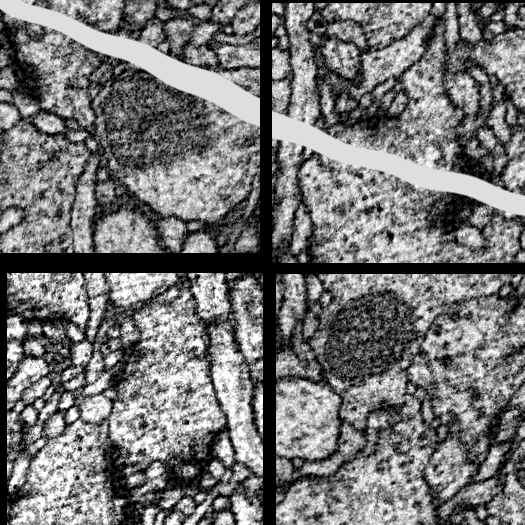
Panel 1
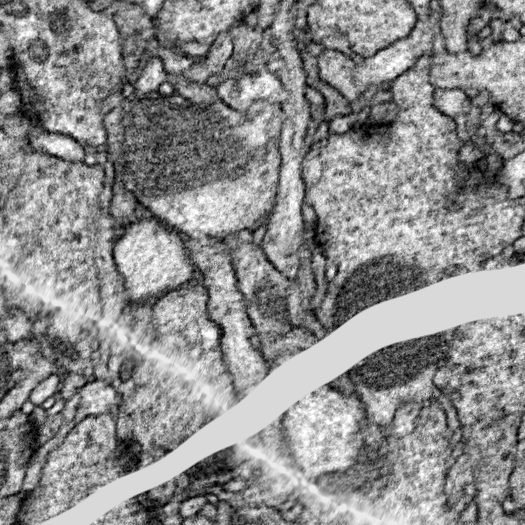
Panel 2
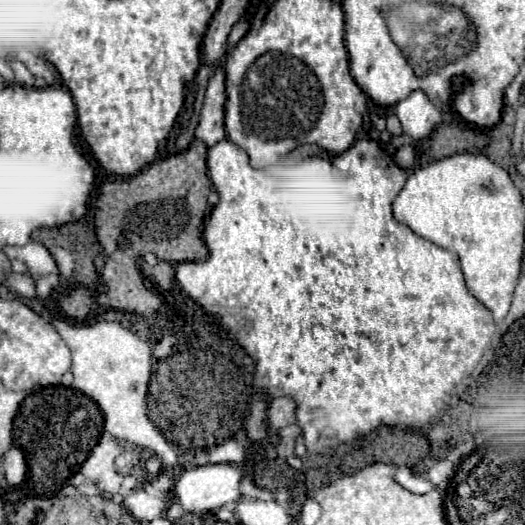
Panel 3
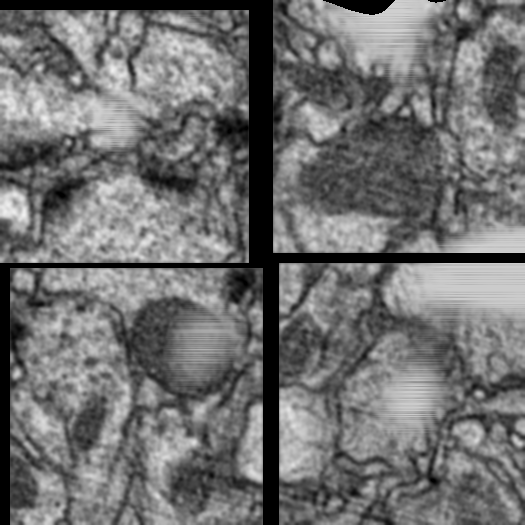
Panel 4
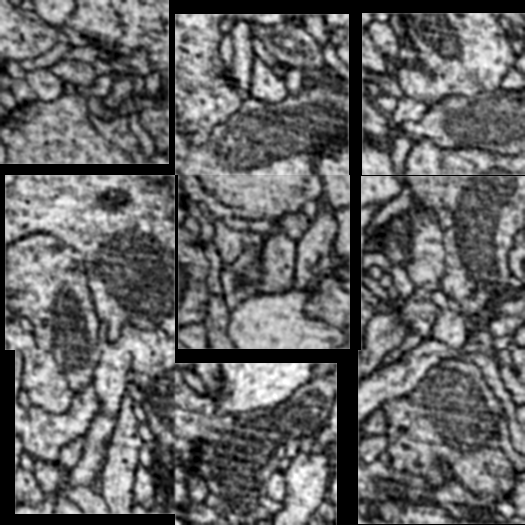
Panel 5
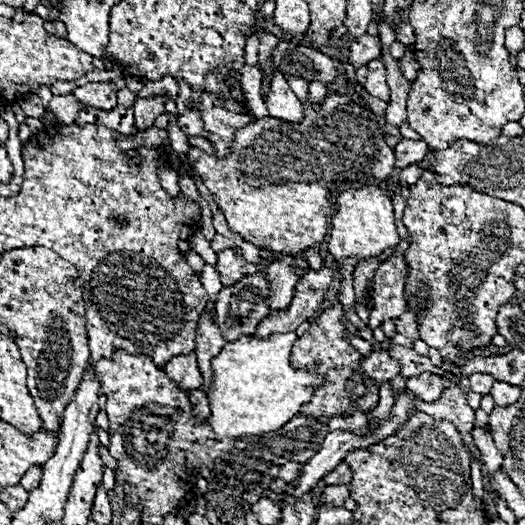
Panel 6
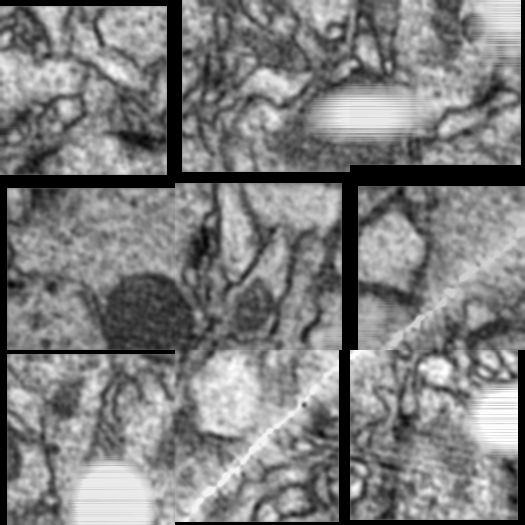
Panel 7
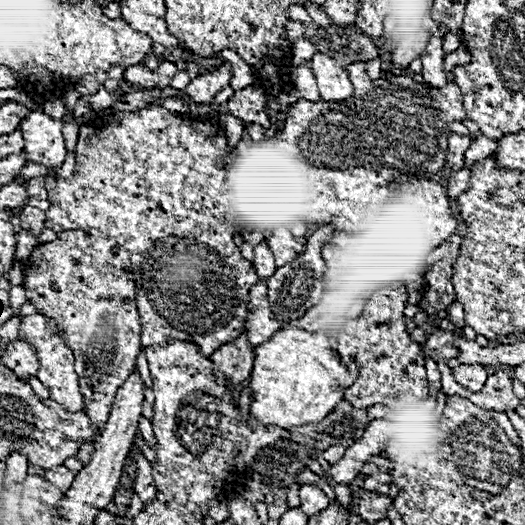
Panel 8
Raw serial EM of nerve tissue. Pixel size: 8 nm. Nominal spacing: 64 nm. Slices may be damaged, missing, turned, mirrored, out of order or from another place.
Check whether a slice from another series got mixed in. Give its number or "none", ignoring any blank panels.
3

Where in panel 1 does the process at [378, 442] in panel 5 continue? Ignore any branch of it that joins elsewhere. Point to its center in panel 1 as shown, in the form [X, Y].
[172, 522]

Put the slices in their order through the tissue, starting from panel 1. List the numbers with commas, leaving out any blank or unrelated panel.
1, 2, 7, 4, 8, 6, 5

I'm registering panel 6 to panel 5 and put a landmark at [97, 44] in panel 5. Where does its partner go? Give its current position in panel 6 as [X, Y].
[124, 75]

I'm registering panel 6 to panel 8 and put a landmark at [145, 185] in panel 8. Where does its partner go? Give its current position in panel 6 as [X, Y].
[94, 202]

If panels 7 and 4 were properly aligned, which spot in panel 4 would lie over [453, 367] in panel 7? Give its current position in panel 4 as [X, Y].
[486, 433]

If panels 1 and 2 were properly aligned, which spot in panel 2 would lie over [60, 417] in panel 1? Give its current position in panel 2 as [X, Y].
[70, 415]

